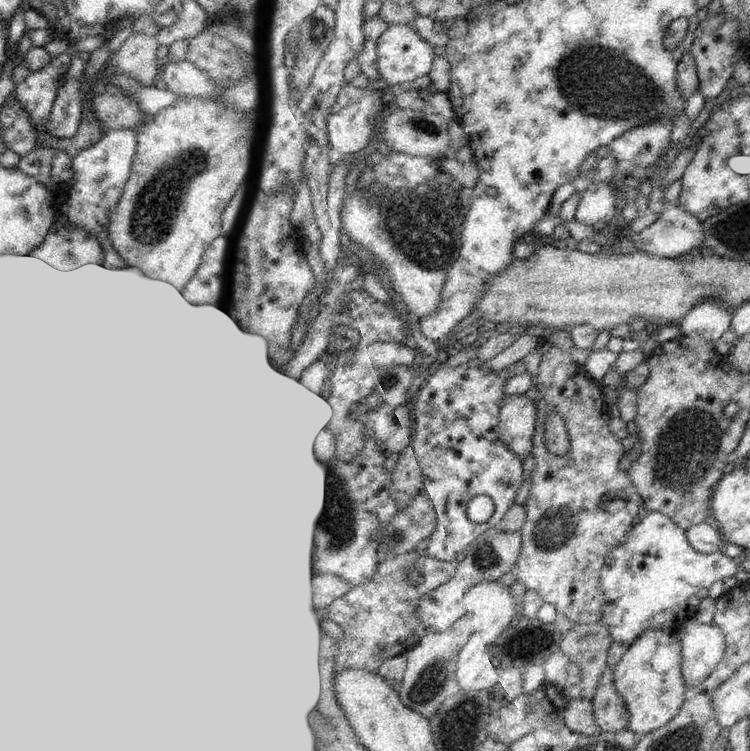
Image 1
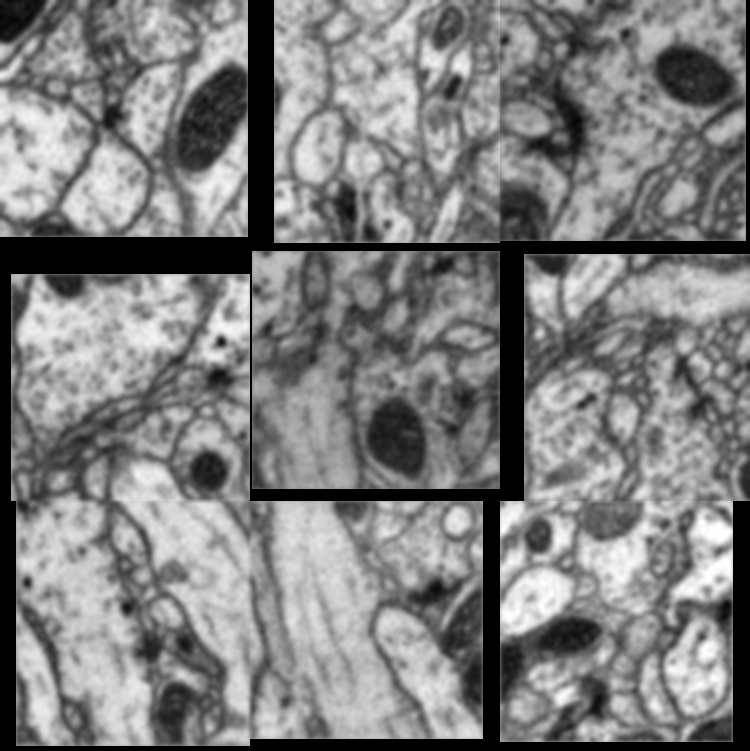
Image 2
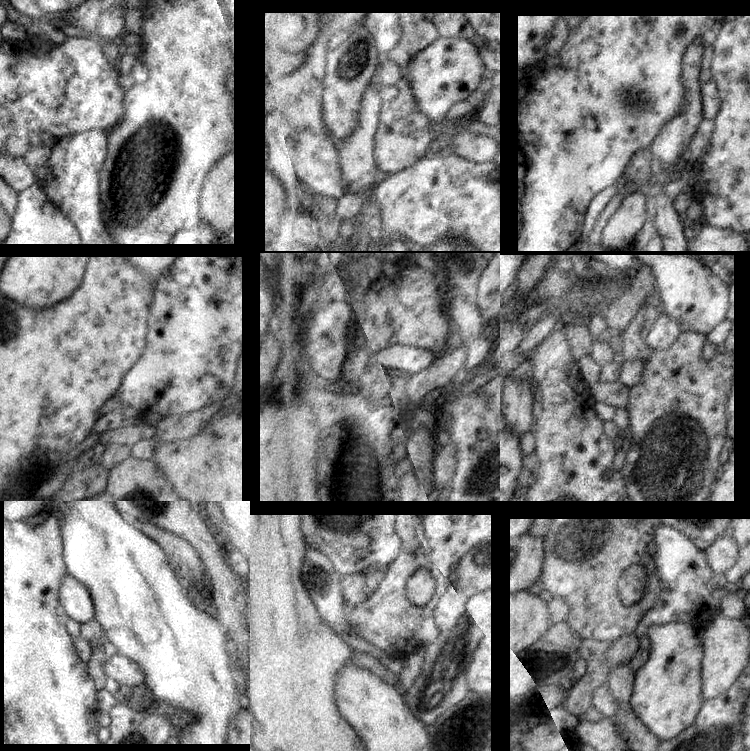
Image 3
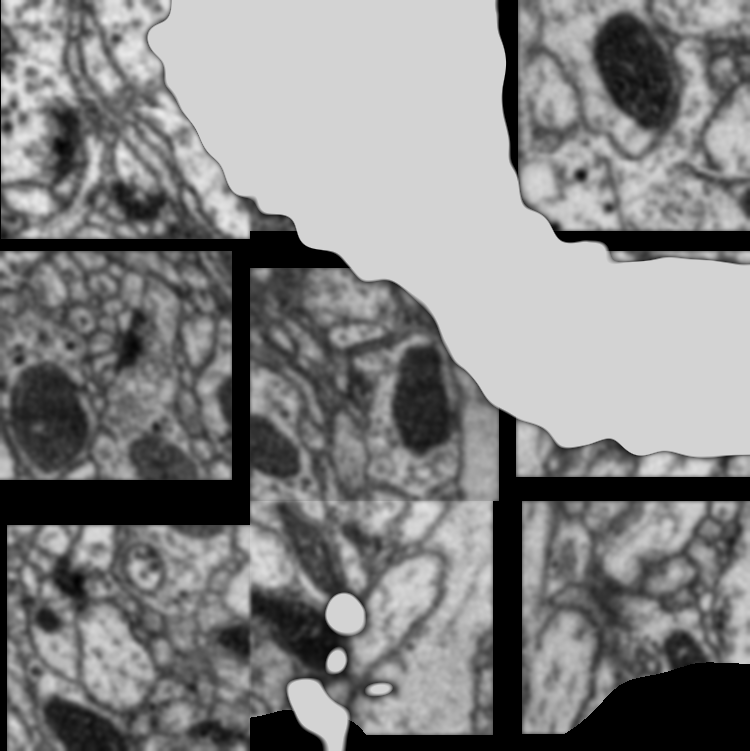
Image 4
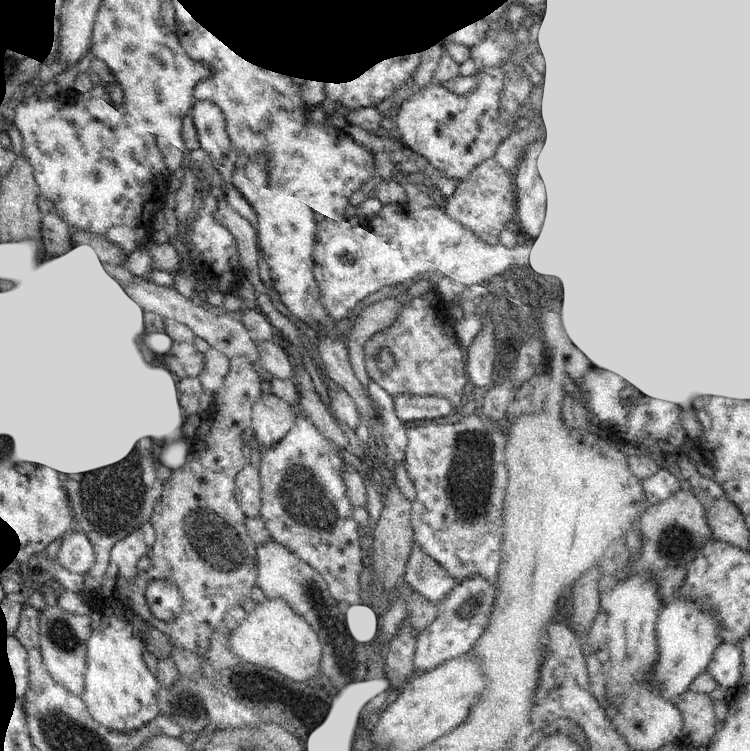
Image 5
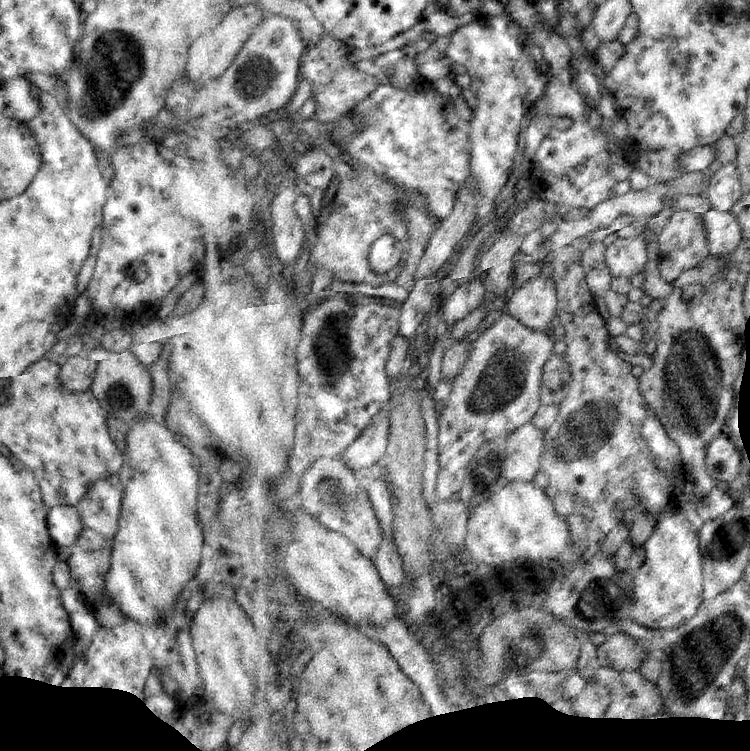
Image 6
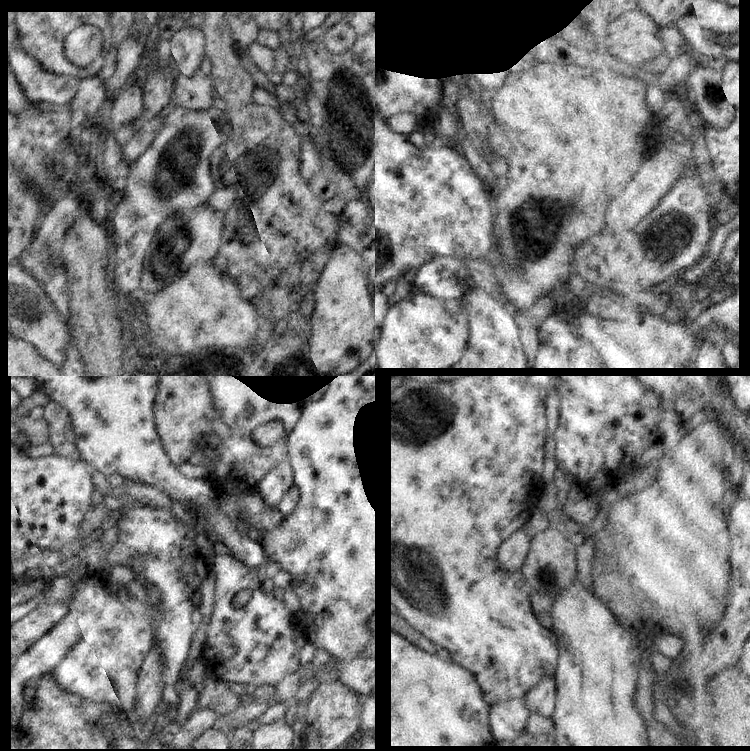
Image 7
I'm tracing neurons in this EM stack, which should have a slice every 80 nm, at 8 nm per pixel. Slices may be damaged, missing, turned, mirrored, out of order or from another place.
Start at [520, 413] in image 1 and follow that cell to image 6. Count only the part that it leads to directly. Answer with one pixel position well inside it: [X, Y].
[536, 304]

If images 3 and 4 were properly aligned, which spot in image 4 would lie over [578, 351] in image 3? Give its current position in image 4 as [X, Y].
[137, 300]

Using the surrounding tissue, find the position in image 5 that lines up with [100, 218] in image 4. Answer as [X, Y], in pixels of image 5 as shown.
[177, 282]

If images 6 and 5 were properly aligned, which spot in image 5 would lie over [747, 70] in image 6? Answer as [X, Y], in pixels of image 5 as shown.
[37, 149]

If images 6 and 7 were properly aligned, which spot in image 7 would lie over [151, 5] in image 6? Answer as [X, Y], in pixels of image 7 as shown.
[559, 173]

